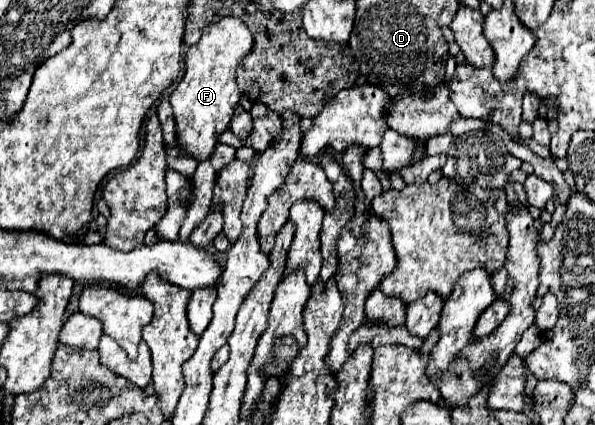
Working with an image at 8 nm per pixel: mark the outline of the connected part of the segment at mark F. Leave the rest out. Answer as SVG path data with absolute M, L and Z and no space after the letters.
M222 17L222 21L208 25L200 41L192 45L186 53L186 73L172 91L170 103L174 109L178 143L184 153L192 155L198 161L210 159L214 145L218 143L218 135L228 129L234 105L238 105L242 97L234 73L242 57L246 57L252 47L254 39L246 23L236 17Z

